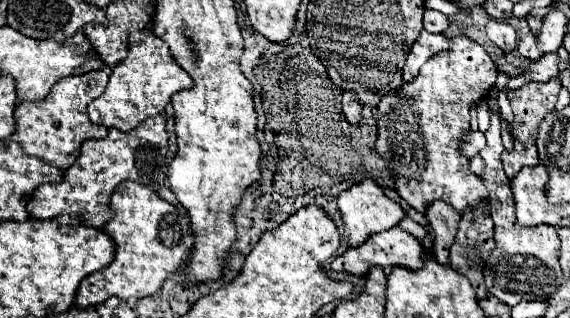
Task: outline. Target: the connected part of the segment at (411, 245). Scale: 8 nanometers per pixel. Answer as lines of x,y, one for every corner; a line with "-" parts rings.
397,226
389,232
379,232
379,236
373,236
373,240
369,240
369,244
363,244
363,248
349,248
347,252
343,252
341,256
337,256
331,262
331,268
335,272
349,272
355,276
365,276
369,272
369,268
373,268
373,266
381,266
381,268
401,266
407,270
421,270
427,254
429,254
429,250
425,250
415,236
411,236
409,232
403,232

